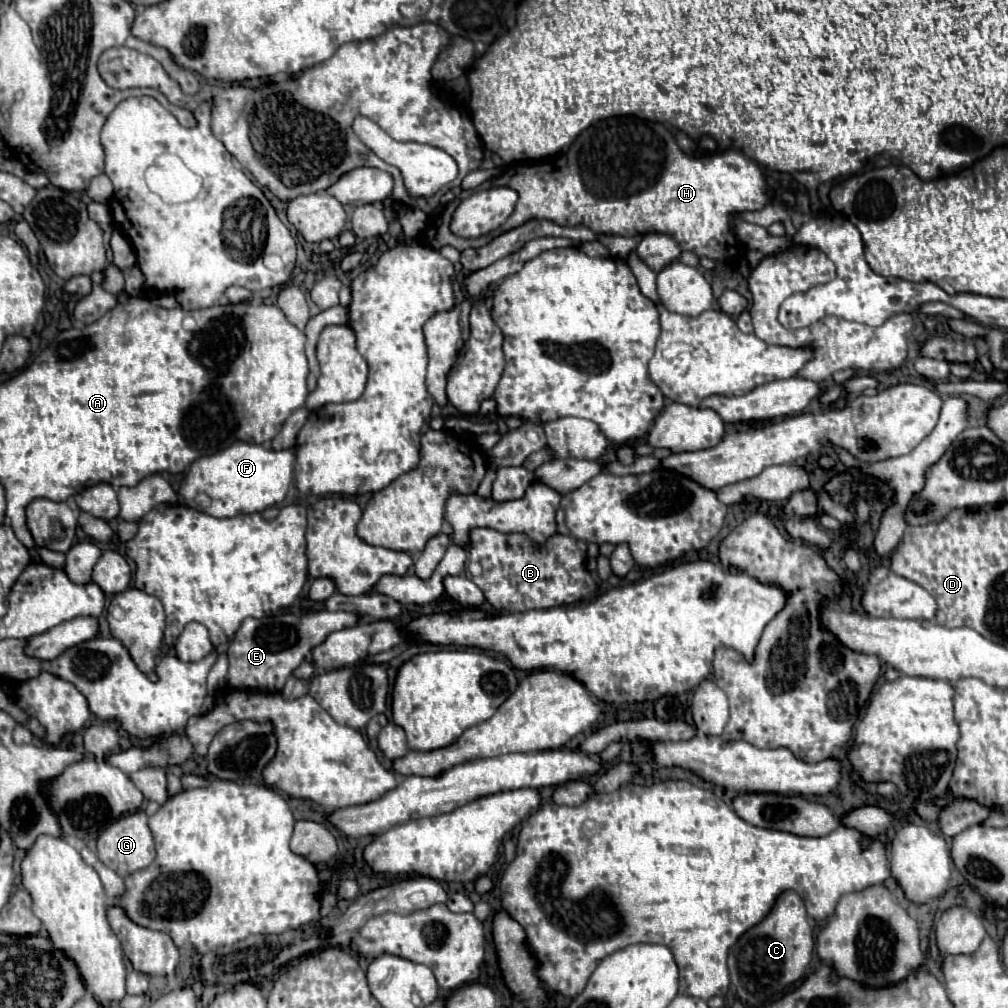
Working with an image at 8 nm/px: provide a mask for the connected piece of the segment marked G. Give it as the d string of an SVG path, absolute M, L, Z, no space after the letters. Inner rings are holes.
M135 812L123 816L117 822L113 822L109 828L105 828L97 840L97 856L105 866L109 866L121 878L127 878L129 874L147 868L155 860L155 844L147 826L147 814Z

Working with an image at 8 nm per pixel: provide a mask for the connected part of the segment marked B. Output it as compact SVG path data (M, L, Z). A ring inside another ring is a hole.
M475 528L471 540L469 560L483 566L481 578L473 578L473 582L483 590L485 600L495 610L519 614L527 610L541 610L541 606L563 606L579 602L595 590L595 580L585 570L587 544L583 540L555 534L543 546L535 548L527 536L505 536L489 528ZM573 574L579 574L579 580L573 582Z

